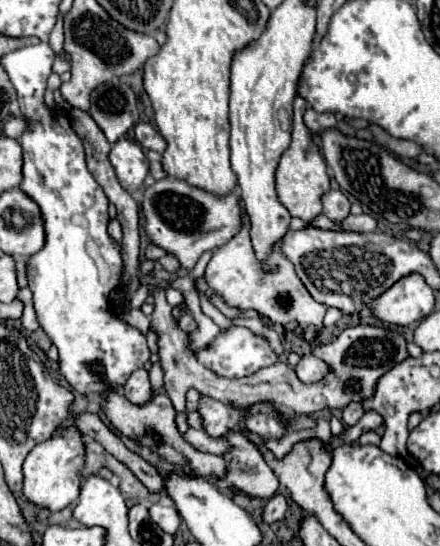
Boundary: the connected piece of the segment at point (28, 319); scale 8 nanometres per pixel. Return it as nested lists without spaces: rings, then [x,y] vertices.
[[[26,302],[26,304],[24,304],[24,314],[22,314],[20,322],[22,322],[22,328],[28,330],[28,332],[38,330],[38,320],[36,320],[36,312],[34,312],[32,302]]]

